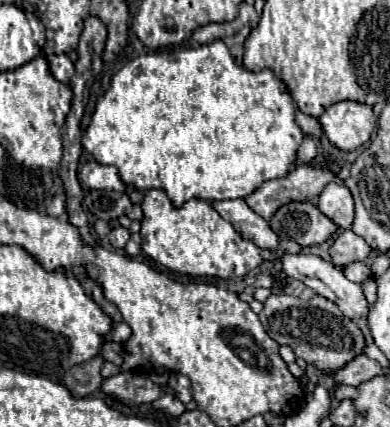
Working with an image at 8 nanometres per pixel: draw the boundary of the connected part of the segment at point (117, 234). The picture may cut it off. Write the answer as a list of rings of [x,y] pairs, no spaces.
[[[115,227],[115,229],[109,233],[109,241],[111,241],[111,245],[113,245],[115,249],[123,249],[125,243],[127,243],[127,239],[129,239],[129,229],[125,229],[125,227]]]

